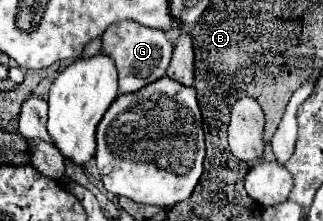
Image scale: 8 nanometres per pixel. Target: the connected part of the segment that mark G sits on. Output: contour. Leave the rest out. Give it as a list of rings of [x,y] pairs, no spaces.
[[[124,19],[124,21],[110,25],[104,31],[102,49],[116,63],[118,77],[120,77],[120,93],[134,93],[134,91],[142,89],[144,85],[166,75],[174,43],[170,43],[166,33],[160,29],[150,29],[150,27],[144,27],[144,25],[134,23],[130,19]]]

